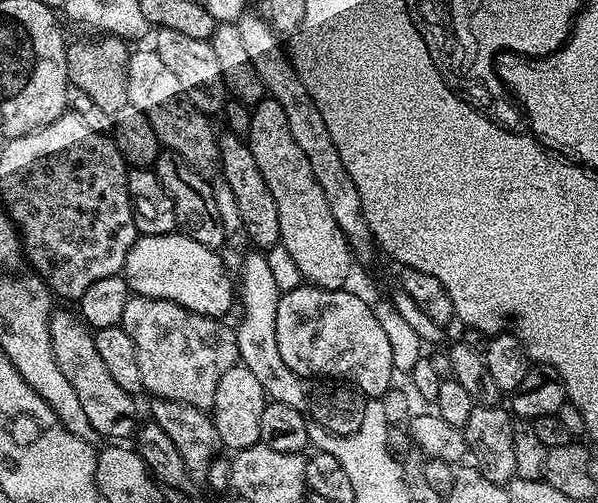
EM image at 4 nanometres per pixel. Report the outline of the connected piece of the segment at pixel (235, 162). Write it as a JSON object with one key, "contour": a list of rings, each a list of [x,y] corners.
{"contour":[[[226,130],[217,140],[219,152],[219,168],[224,182],[231,185],[231,193],[235,193],[235,202],[239,204],[239,217],[243,217],[243,231],[254,243],[254,248],[268,249],[278,246],[281,241],[279,229],[279,209],[275,205],[275,197],[271,197],[271,189],[267,189],[267,181],[263,181],[263,173],[259,173],[259,165],[255,165],[255,157],[251,153],[248,142],[231,130]]]}

